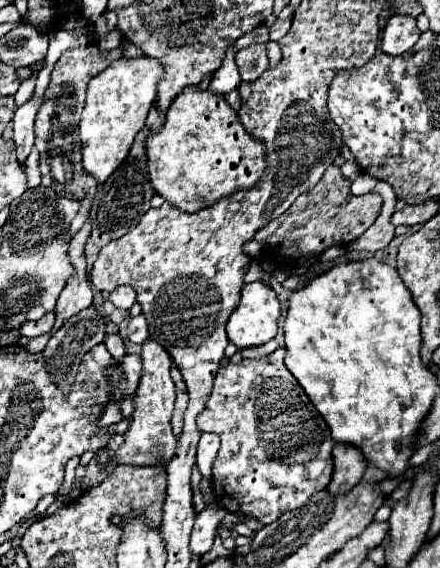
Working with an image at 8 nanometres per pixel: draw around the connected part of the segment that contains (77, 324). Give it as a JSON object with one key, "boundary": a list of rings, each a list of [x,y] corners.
{"boundary":[[[87,307],[83,311],[79,311],[75,317],[71,317],[45,345],[43,349],[43,359],[45,359],[45,369],[49,371],[51,381],[59,387],[59,391],[63,395],[67,395],[71,391],[71,383],[75,381],[77,375],[77,367],[83,361],[83,355],[103,343],[105,339],[105,317],[95,309],[95,307]]]}

